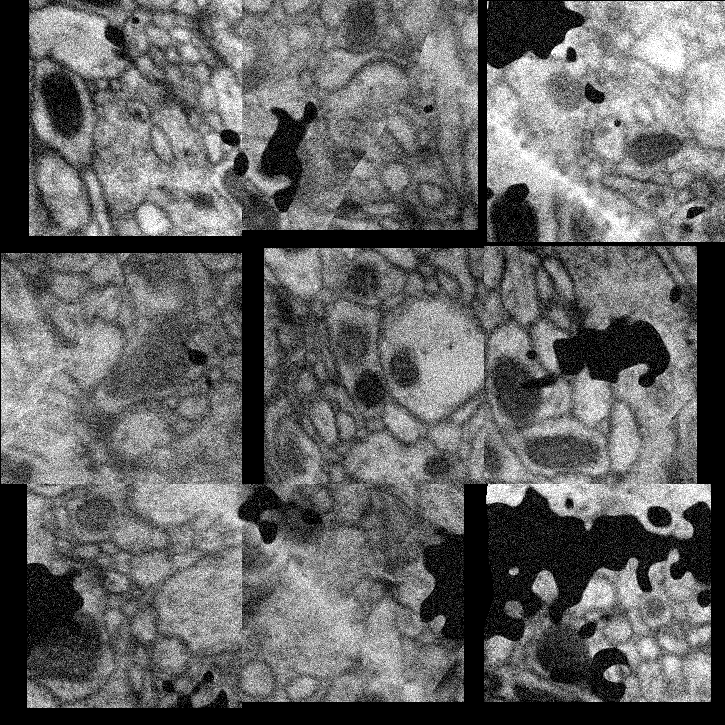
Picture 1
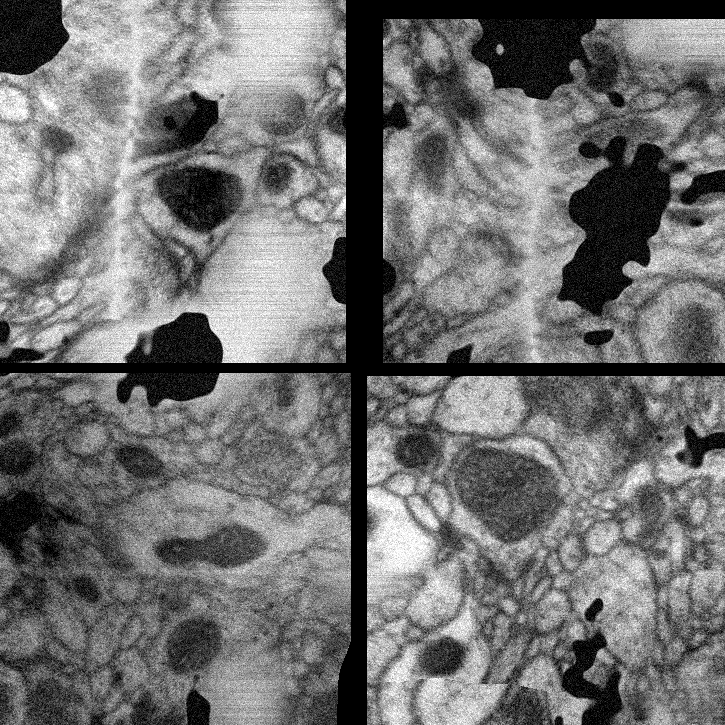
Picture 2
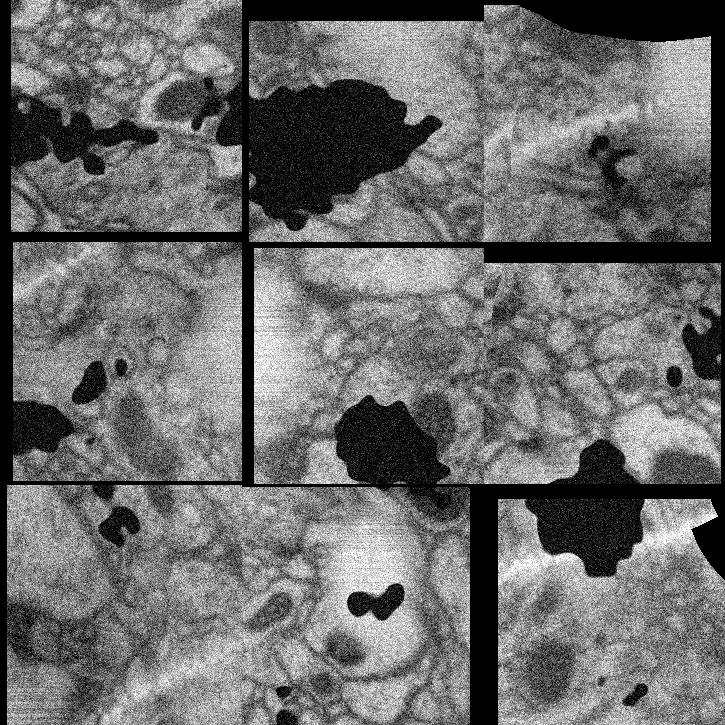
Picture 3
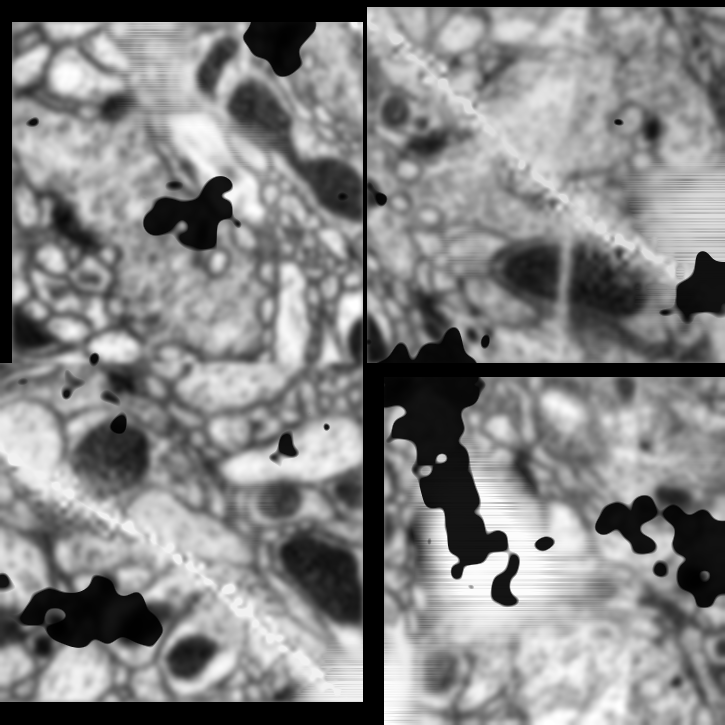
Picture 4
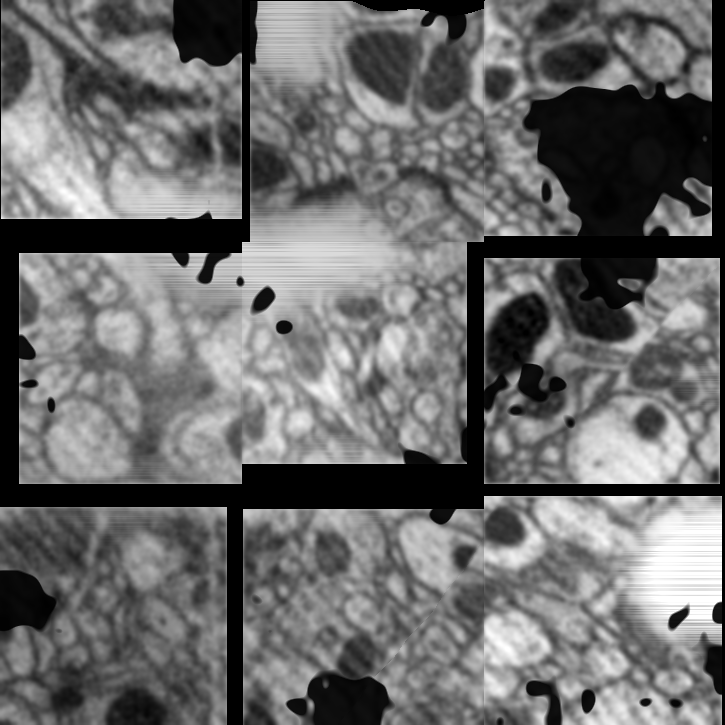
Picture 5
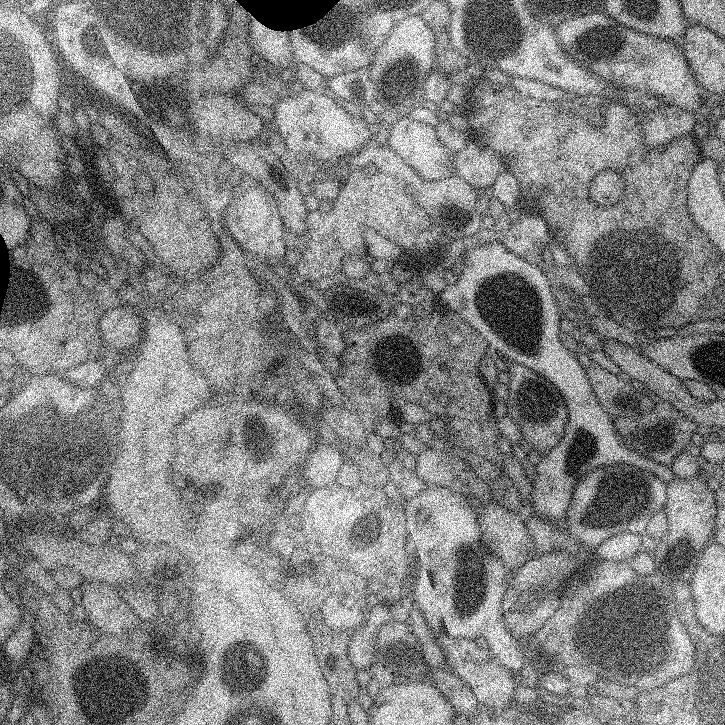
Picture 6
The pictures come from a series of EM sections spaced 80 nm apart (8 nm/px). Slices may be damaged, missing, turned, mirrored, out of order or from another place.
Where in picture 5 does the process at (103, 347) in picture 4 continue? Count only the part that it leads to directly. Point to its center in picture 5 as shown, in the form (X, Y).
(661, 53)

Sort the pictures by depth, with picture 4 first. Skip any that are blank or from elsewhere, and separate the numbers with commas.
4, 3, 1, 5, 2, 6

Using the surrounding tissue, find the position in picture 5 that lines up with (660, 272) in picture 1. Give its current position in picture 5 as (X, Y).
(659, 296)

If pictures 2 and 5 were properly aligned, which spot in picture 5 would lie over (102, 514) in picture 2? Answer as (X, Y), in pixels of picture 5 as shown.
(289, 631)

